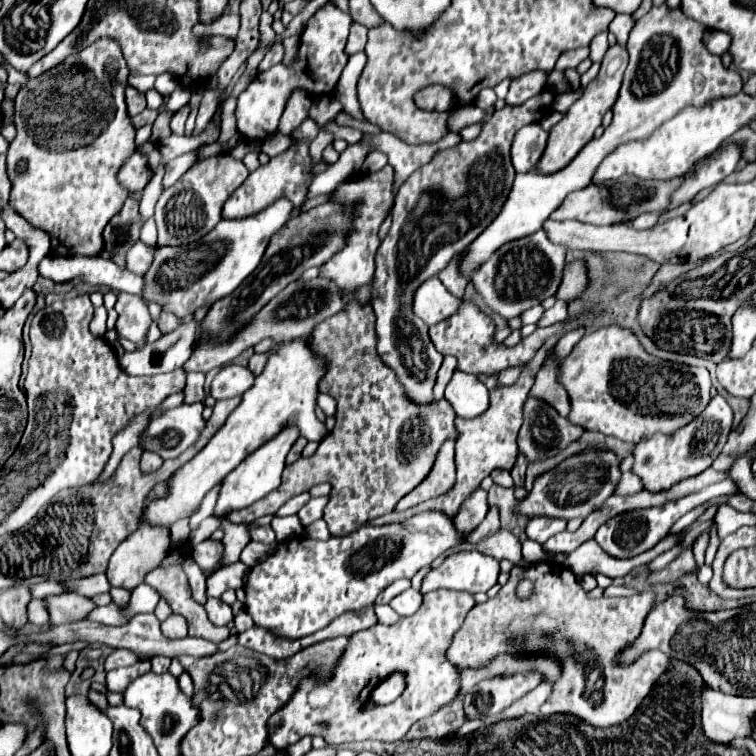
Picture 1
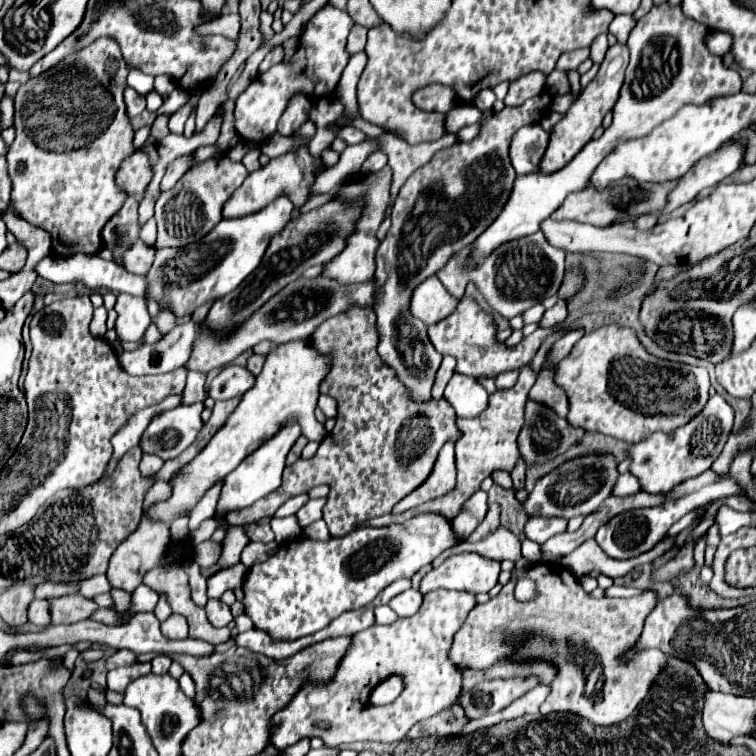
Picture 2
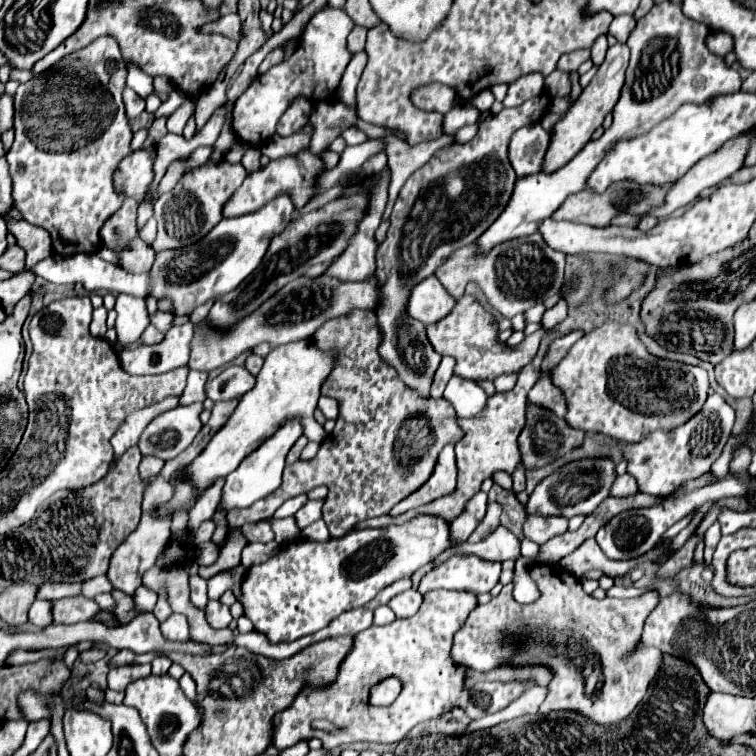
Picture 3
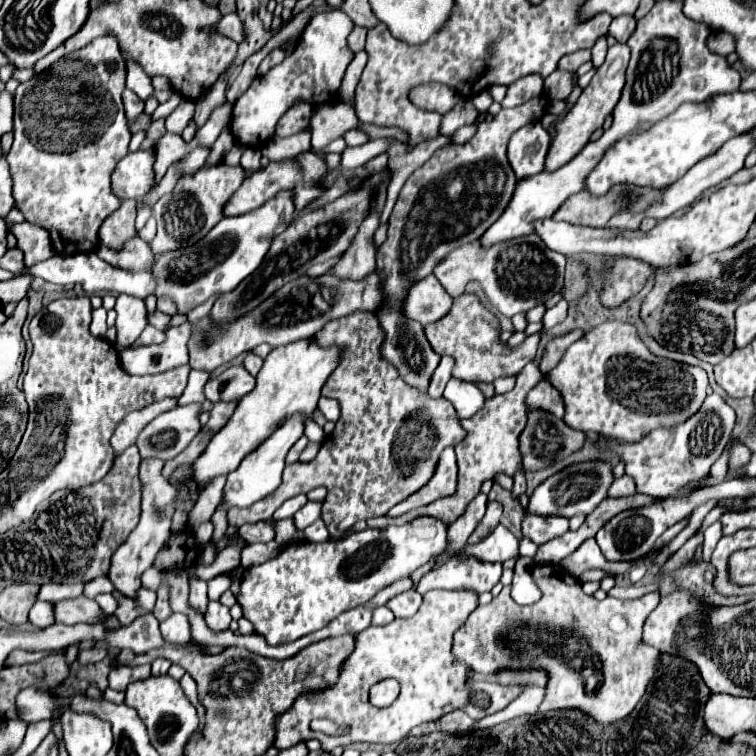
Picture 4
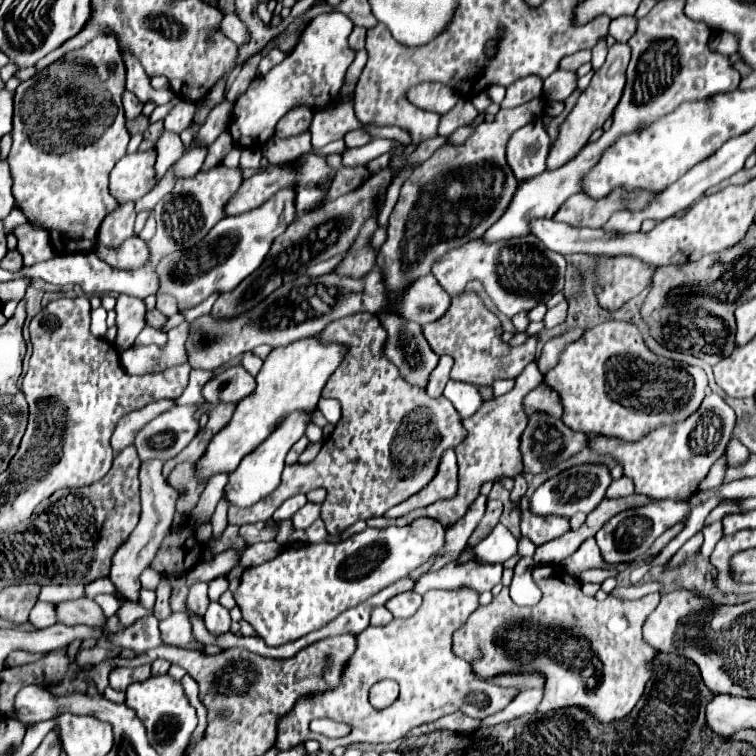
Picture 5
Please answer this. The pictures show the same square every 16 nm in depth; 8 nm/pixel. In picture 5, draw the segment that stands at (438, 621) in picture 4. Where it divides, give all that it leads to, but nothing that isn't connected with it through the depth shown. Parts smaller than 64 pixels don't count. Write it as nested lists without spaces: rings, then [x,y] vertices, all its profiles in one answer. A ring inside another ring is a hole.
[[[472,588],[430,590],[424,594],[424,602],[414,616],[406,620],[392,620],[386,626],[370,626],[360,632],[358,648],[352,660],[346,664],[340,688],[324,692],[324,696],[306,696],[304,700],[298,700],[296,708],[284,716],[284,720],[280,720],[276,748],[290,750],[306,740],[316,740],[320,750],[332,752],[338,746],[348,746],[354,742],[394,742],[404,738],[412,728],[434,722],[440,716],[456,710],[480,720],[500,712],[508,702],[512,702],[516,690],[500,688],[494,682],[476,680],[468,664],[458,660],[452,652],[452,628],[460,628],[478,608],[478,596],[480,594]],[[386,678],[392,678],[400,684],[400,696],[390,708],[370,712],[368,690],[374,686],[374,682]],[[314,718],[330,718],[352,724],[352,732],[338,740],[312,734],[308,724]]]

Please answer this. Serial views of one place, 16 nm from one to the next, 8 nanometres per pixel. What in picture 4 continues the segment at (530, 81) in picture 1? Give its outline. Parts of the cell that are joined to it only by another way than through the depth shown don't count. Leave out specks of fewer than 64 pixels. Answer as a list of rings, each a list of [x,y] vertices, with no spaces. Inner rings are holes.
[[[536,74],[532,76],[524,76],[516,82],[512,82],[508,86],[508,92],[506,92],[506,98],[502,100],[502,108],[514,108],[514,106],[520,106],[524,102],[528,102],[530,98],[536,98],[542,94],[542,86],[544,86],[544,80]]]

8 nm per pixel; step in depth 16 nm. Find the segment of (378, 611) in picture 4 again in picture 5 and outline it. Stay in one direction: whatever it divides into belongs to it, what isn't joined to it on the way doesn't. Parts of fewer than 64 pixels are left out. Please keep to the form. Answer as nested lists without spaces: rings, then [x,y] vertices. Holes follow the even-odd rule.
[[[380,606],[380,608],[374,608],[372,610],[372,616],[370,616],[370,626],[384,626],[392,620],[392,614],[388,612],[386,606]]]

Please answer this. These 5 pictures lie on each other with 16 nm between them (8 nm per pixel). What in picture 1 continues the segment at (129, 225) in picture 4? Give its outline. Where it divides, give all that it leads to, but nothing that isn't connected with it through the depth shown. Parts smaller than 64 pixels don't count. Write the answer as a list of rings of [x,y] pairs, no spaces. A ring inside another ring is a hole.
[[[128,198],[122,210],[106,224],[102,232],[104,248],[112,254],[112,260],[118,266],[124,266],[124,256],[140,238],[140,228],[142,224],[140,224],[140,214],[138,214],[138,200]]]

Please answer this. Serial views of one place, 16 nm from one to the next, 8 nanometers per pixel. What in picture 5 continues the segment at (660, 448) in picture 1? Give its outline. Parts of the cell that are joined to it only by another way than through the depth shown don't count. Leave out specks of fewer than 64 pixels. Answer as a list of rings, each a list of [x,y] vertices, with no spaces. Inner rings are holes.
[[[710,392],[700,408],[686,420],[660,426],[648,436],[636,442],[624,442],[608,436],[594,436],[590,448],[596,454],[608,454],[622,466],[624,476],[634,482],[634,490],[648,498],[670,498],[670,500],[690,500],[698,484],[708,474],[710,466],[726,452],[726,444],[732,438],[736,414],[734,410],[714,392]]]

